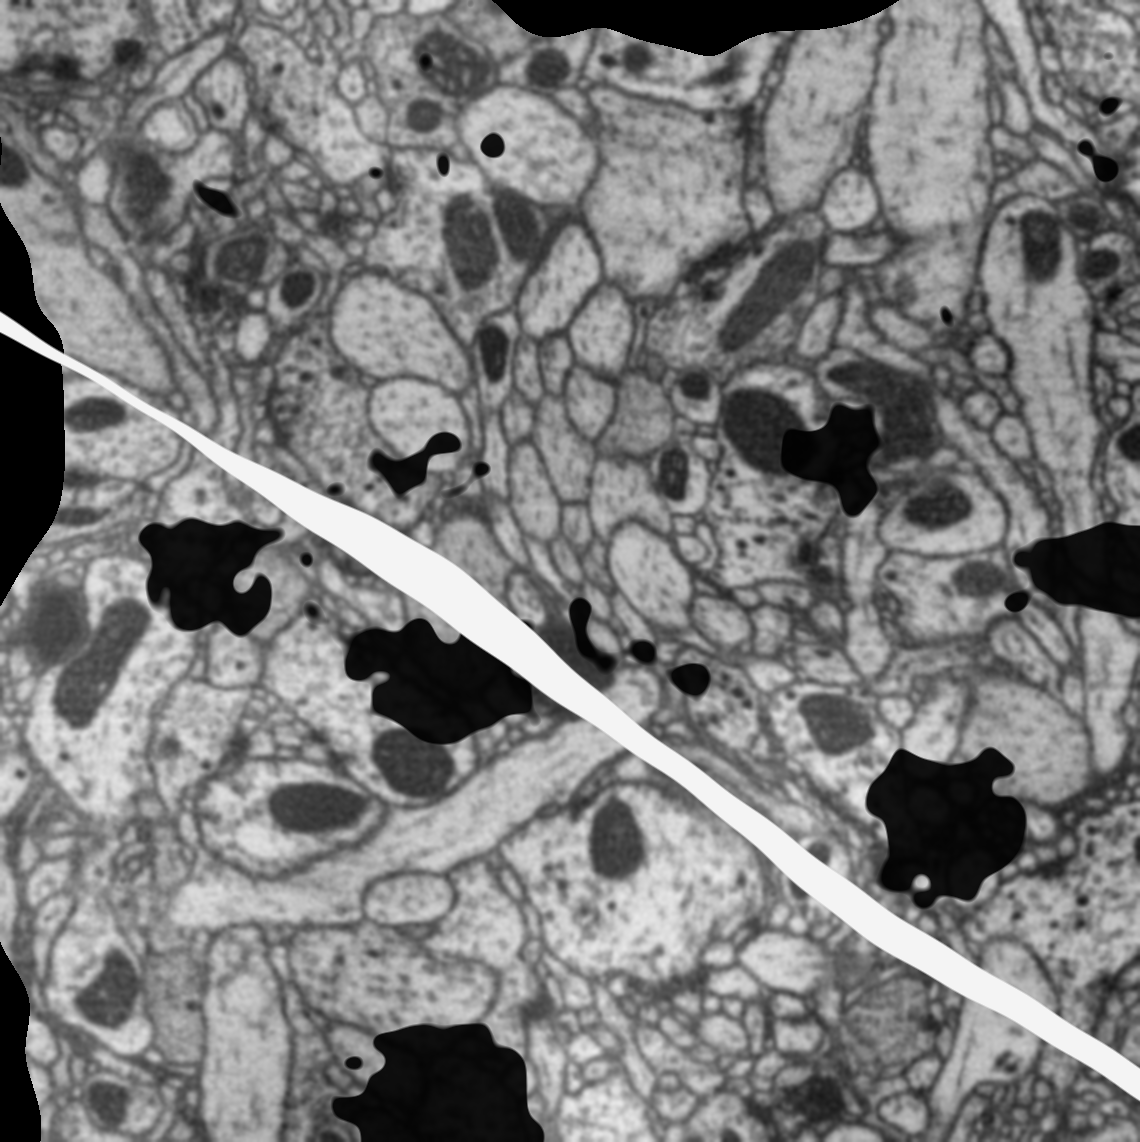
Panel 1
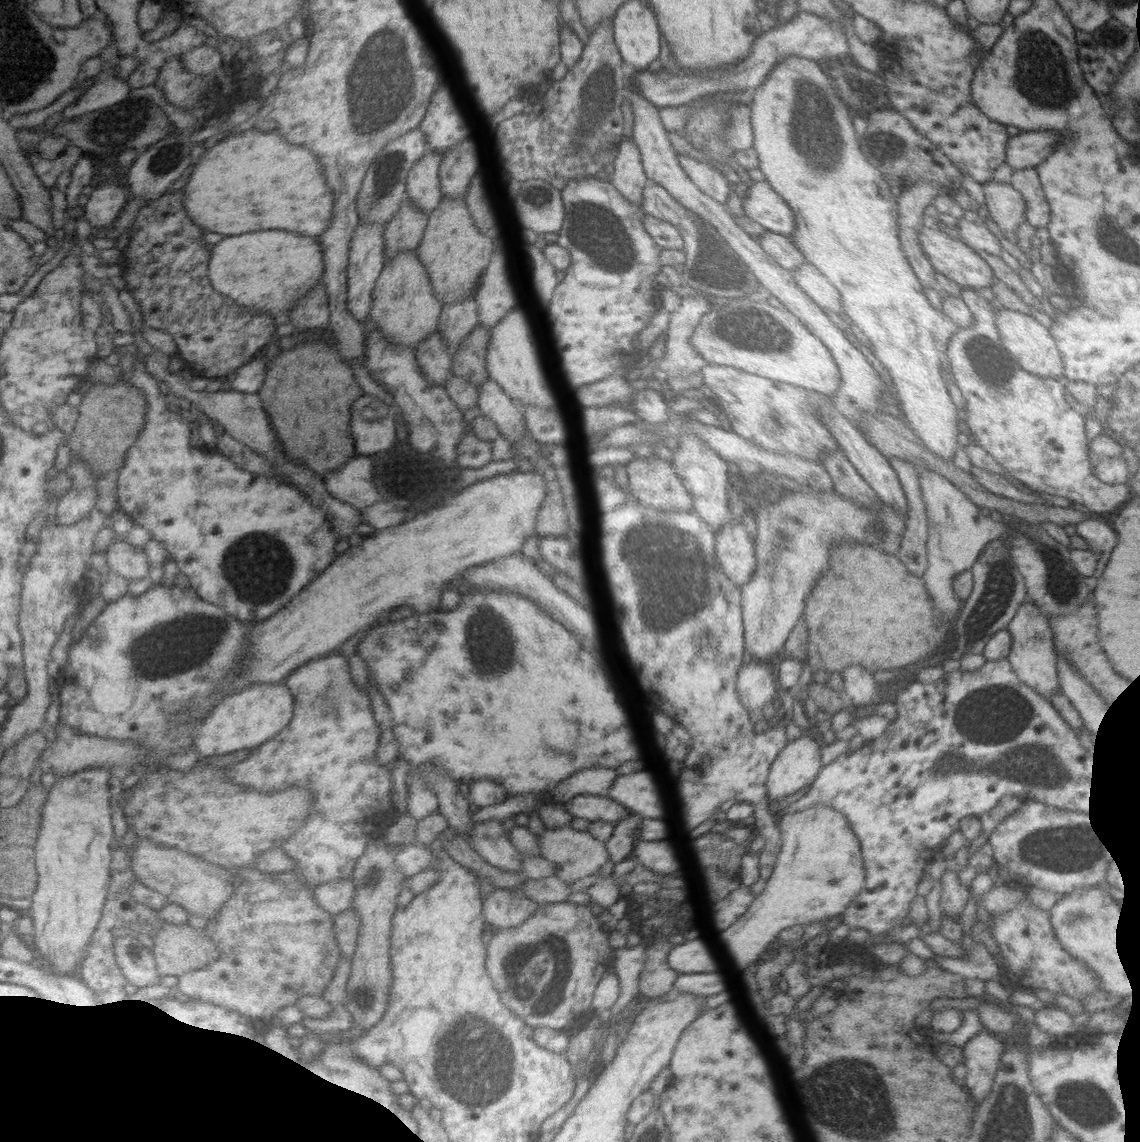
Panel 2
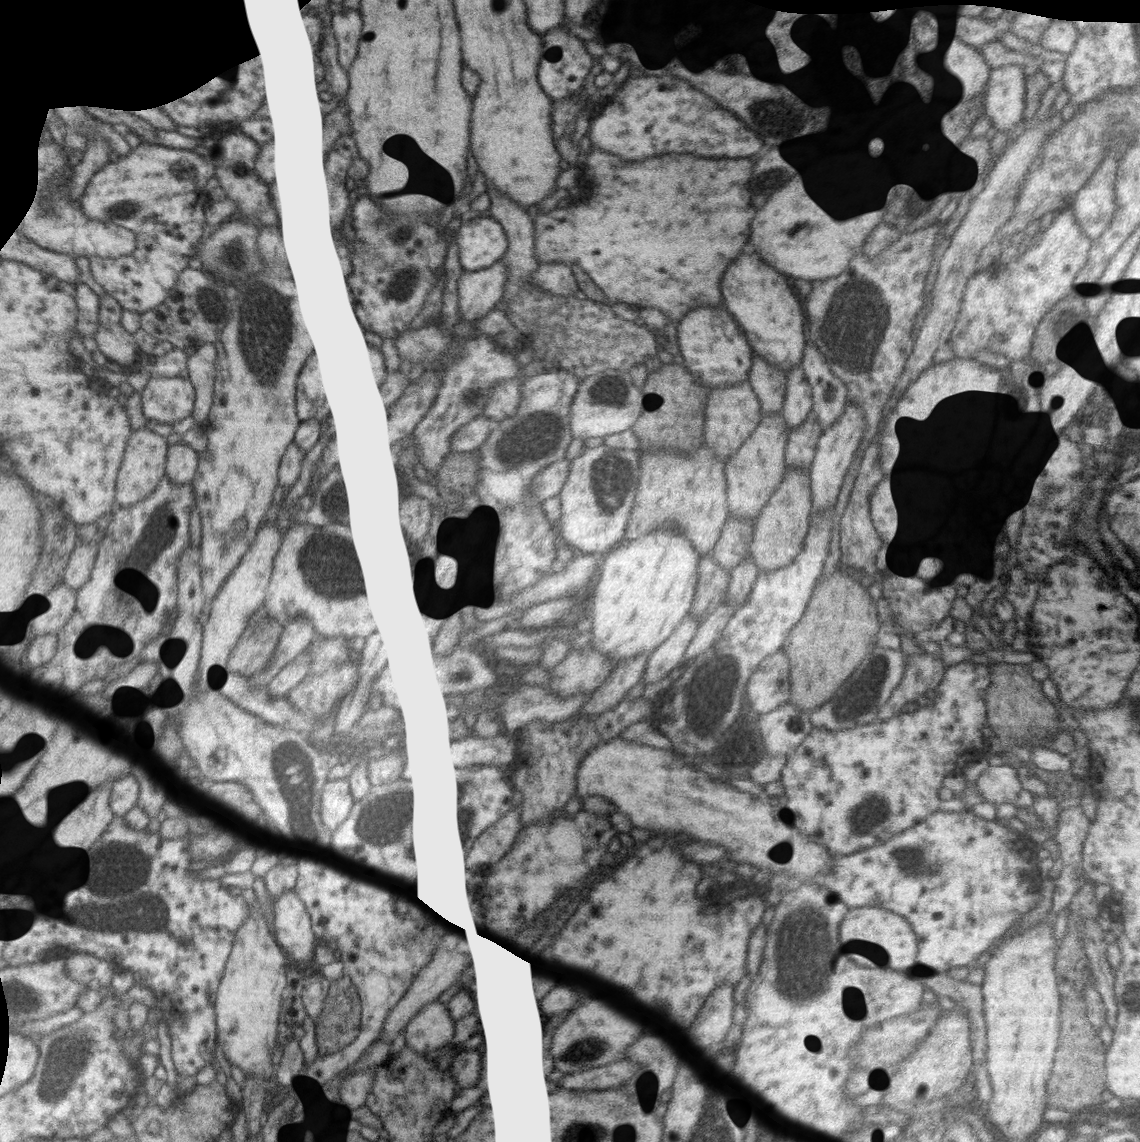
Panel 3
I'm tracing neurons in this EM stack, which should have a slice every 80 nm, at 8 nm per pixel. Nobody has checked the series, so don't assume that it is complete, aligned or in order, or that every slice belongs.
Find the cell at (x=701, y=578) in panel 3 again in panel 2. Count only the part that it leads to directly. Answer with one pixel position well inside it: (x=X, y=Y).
(x=471, y=357)

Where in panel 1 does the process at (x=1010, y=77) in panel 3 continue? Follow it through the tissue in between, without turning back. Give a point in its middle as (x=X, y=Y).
(x=353, y=86)

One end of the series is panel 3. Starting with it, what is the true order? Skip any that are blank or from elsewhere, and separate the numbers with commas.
3, 2, 1

